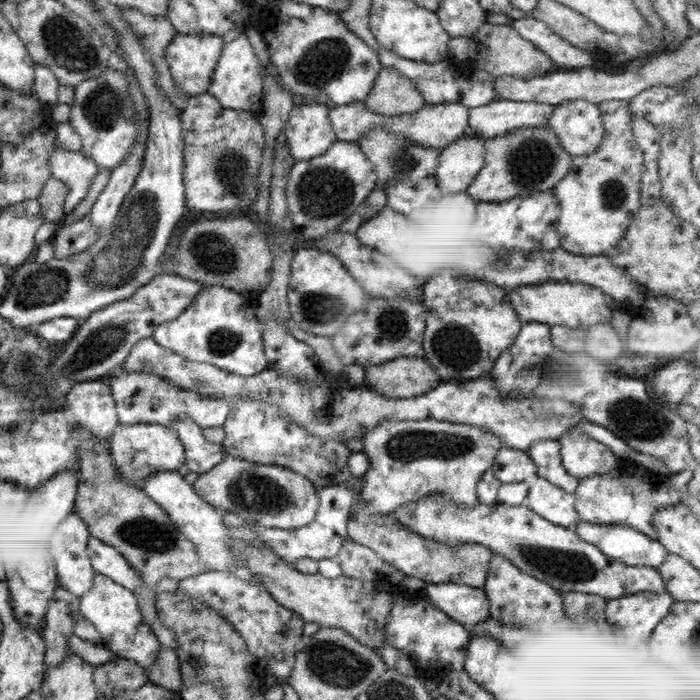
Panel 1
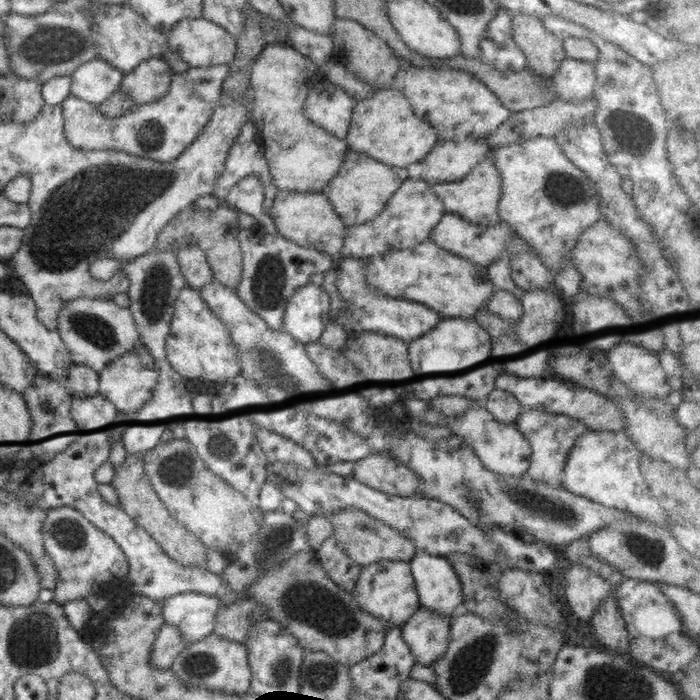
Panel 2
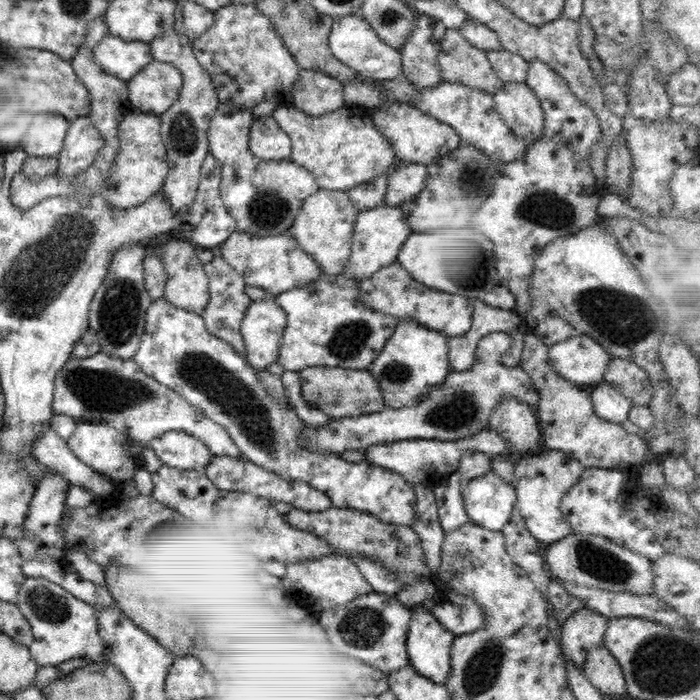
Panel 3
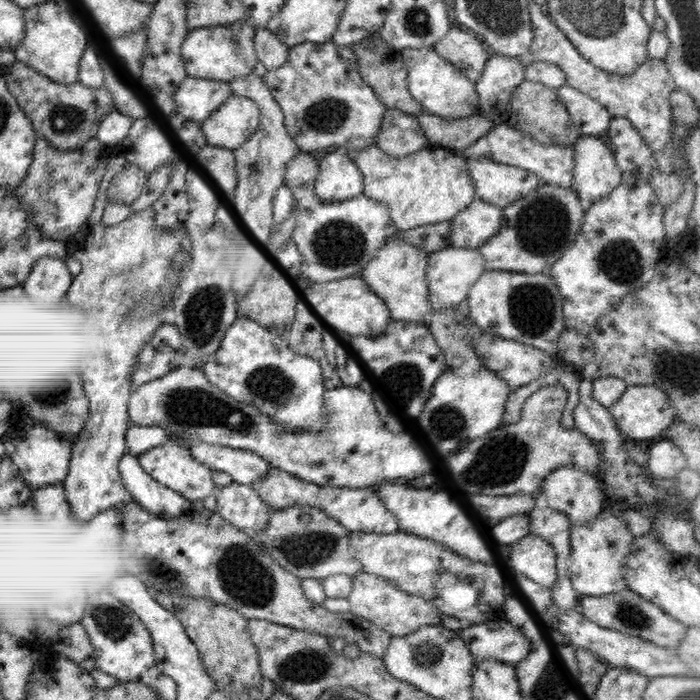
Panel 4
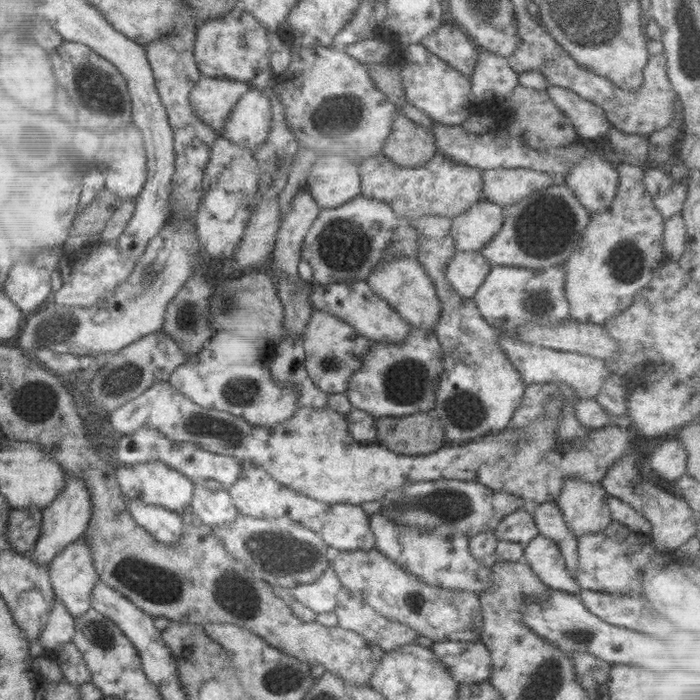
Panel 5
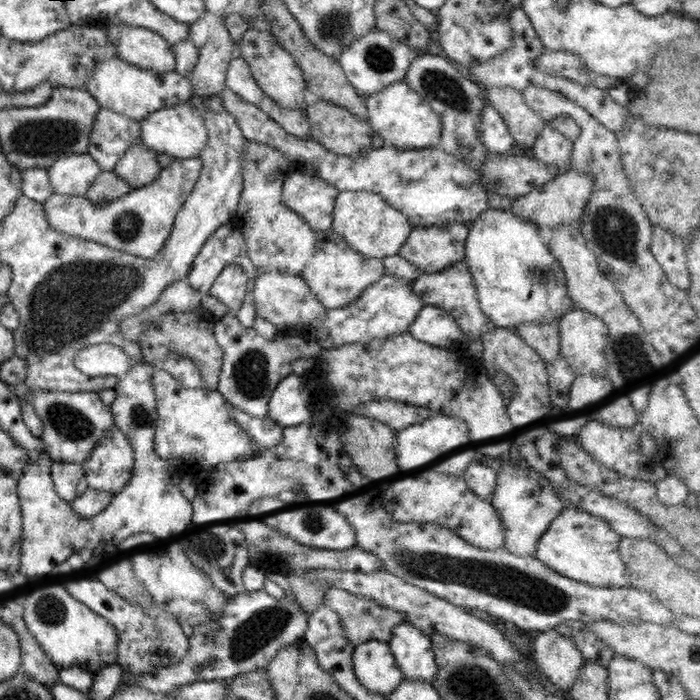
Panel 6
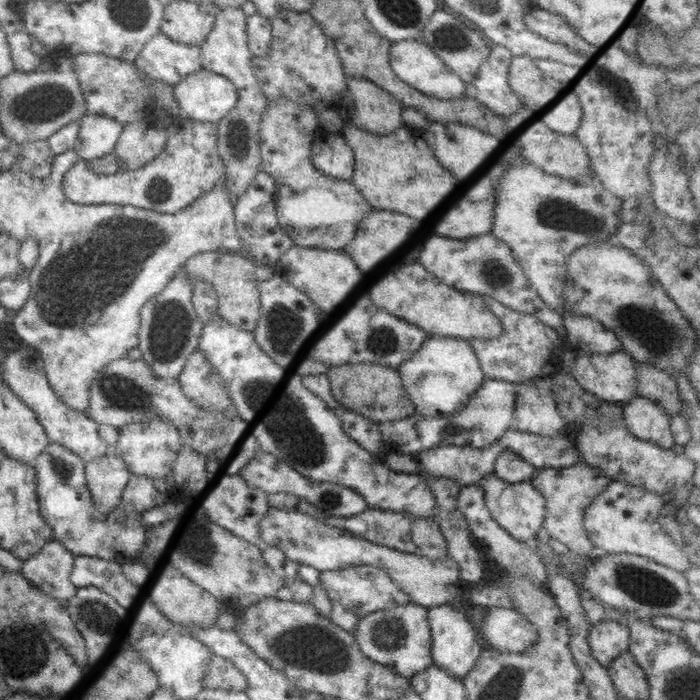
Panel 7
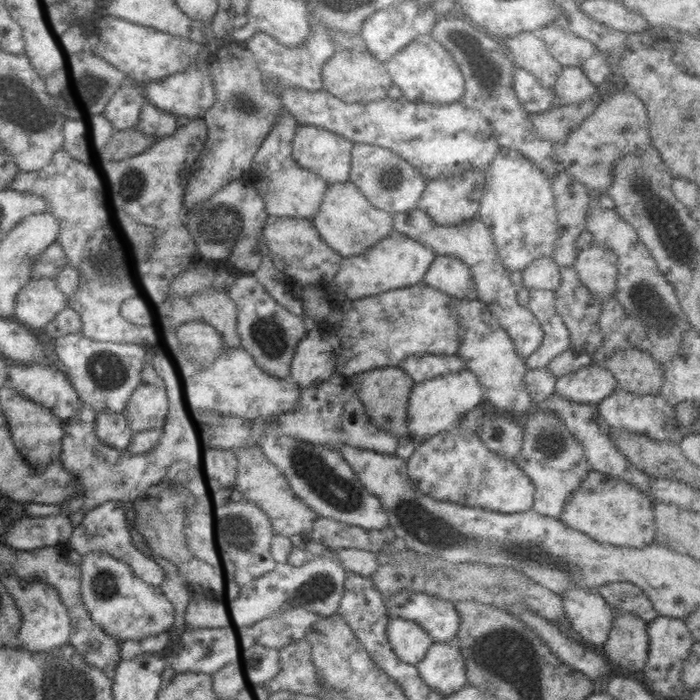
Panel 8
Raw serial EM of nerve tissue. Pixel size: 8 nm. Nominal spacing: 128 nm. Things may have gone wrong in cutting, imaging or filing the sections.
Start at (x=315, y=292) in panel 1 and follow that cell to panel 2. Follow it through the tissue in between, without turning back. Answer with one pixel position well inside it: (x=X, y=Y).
(x=305, y=316)

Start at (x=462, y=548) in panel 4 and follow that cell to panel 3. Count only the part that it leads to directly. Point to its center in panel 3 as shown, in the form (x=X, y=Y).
(x=176, y=351)

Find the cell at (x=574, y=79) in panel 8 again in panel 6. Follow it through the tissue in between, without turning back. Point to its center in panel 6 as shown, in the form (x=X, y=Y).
(x=553, y=151)

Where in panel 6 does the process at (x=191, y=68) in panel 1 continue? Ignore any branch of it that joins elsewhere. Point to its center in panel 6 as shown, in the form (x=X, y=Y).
(x=135, y=92)

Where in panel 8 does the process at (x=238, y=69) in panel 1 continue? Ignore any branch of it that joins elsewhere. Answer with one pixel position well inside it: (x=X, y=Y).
(x=189, y=94)

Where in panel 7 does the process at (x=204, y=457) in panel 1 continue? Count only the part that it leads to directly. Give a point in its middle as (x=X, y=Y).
(x=231, y=504)

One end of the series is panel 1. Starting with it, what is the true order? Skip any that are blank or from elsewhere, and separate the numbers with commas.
1, 5, 4, 3, 7, 2, 6, 8

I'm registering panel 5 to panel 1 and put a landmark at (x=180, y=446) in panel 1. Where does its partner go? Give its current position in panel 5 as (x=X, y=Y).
(x=186, y=491)

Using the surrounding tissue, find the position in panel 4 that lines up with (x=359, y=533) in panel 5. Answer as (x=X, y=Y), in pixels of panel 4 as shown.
(x=381, y=516)

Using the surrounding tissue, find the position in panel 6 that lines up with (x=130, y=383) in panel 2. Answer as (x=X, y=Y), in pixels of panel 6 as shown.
(x=113, y=476)

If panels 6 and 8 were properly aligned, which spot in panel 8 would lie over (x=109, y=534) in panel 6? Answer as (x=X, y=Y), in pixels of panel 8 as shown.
(x=146, y=478)

